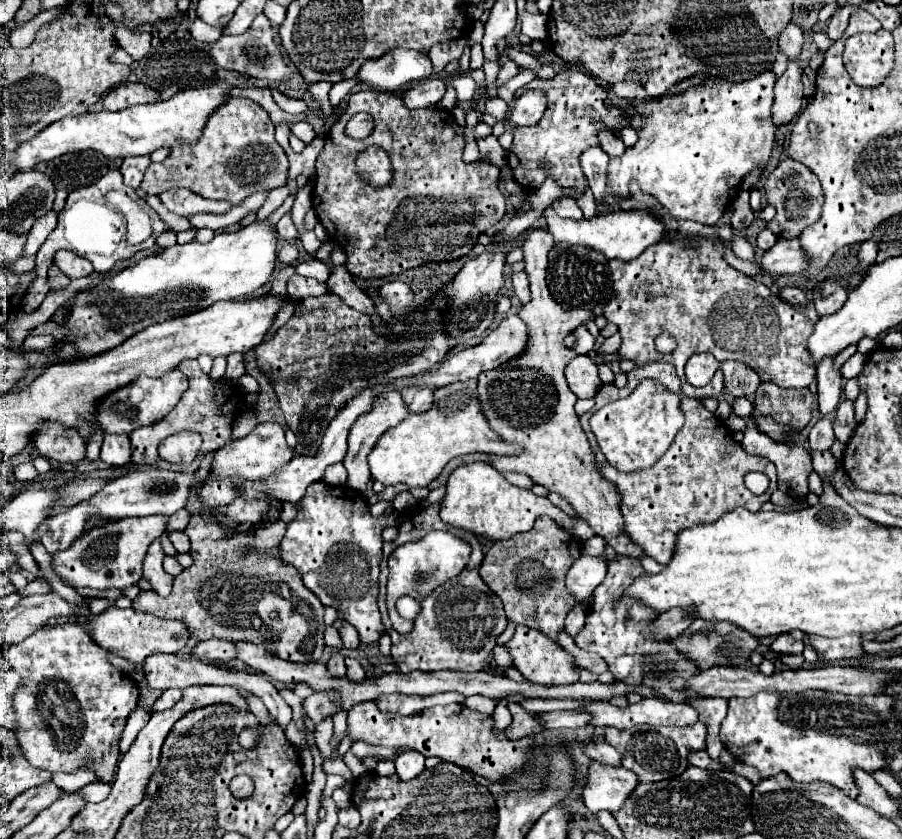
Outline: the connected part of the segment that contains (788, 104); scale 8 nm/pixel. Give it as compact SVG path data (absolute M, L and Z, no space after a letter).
M789 60L787 70L775 82L775 102L773 102L773 120L777 126L791 122L803 108L803 70L797 60Z

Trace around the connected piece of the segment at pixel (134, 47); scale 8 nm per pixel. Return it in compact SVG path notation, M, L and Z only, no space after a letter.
M127 32L127 36L123 38L123 34L117 34L121 48L131 54L135 60L141 60L149 48L151 48L151 34L149 32Z

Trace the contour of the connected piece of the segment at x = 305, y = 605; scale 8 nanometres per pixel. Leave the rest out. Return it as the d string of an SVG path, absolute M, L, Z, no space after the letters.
M213 452L207 453L201 468L193 474L195 484L191 486L187 512L191 520L185 534L191 540L189 554L193 556L193 566L175 576L173 592L167 598L155 592L141 592L133 600L133 608L139 612L149 612L159 618L179 620L187 626L195 640L245 640L253 644L263 644L275 656L309 664L319 662L323 652L323 604L301 584L301 576L291 564L285 564L267 554L243 554L245 546L251 546L253 532L237 536L221 536L221 528L215 524L205 524L199 516L202 506L197 494L208 475L213 461Z

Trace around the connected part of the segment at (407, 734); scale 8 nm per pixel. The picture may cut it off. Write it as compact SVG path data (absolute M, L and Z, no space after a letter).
M373 700L355 704L347 712L347 736L353 742L367 742L379 746L393 746L393 748L413 748L423 756L439 756L441 760L453 762L457 766L469 768L489 780L501 780L509 776L513 770L521 770L525 762L525 754L533 740L523 738L517 742L507 740L503 734L493 736L493 718L481 712L473 712L463 704L449 704L449 706L433 706L423 710L415 716L387 716L381 714Z

